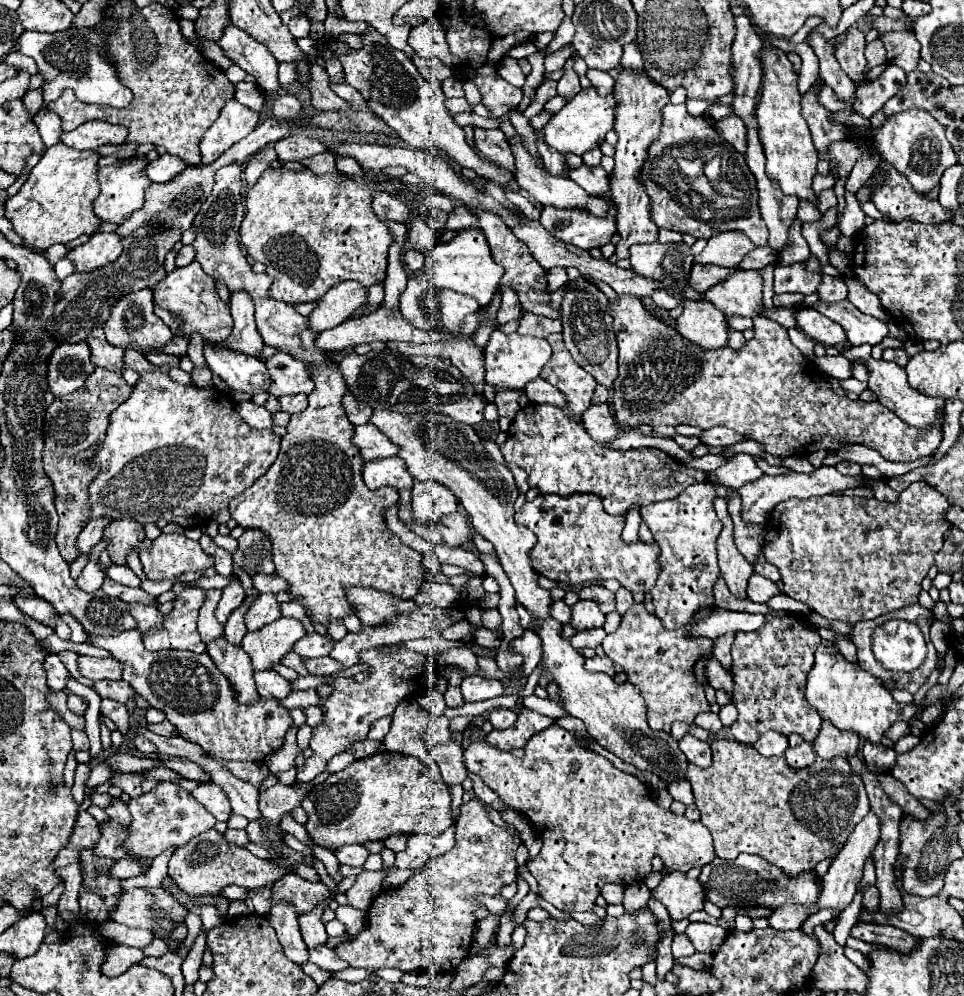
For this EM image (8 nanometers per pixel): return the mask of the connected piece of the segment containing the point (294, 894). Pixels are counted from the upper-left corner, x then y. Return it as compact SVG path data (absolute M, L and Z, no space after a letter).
M286 874L282 880L278 880L272 888L274 902L284 898L288 902L294 902L294 908L298 914L312 910L320 900L330 896L330 890L322 882L308 882L300 878L298 874Z

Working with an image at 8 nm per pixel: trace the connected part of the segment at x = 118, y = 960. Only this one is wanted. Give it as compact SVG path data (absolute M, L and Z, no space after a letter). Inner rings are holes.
M112 944L112 946L106 950L106 956L104 956L104 962L102 962L100 970L102 970L102 974L106 974L108 978L114 978L114 976L124 974L132 964L140 962L142 958L144 958L144 954L142 954L142 950L138 950L138 948Z

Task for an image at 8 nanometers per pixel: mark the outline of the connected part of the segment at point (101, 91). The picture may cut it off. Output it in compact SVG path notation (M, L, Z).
M102 20L96 28L80 28L80 30L62 30L54 34L42 32L24 32L18 40L18 50L24 56L34 58L40 74L44 76L44 102L50 104L60 96L64 88L72 88L76 98L84 104L106 104L114 108L124 108L124 104L132 102L132 92L124 88L116 76L116 68L112 62L98 56L98 48L104 44L108 36L108 28L114 28L116 22Z

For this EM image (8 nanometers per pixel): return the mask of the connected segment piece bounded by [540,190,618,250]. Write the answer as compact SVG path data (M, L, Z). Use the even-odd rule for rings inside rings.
M610 190L606 192L606 196L594 194L594 198L610 200L612 206L608 208L606 216L598 218L598 216L590 214L588 210L584 212L584 208L562 210L562 208L544 206L542 216L540 216L540 224L554 234L554 238L570 240L574 246L578 246L582 250L600 248L610 242L612 234L616 234L616 210L618 208L612 200Z

